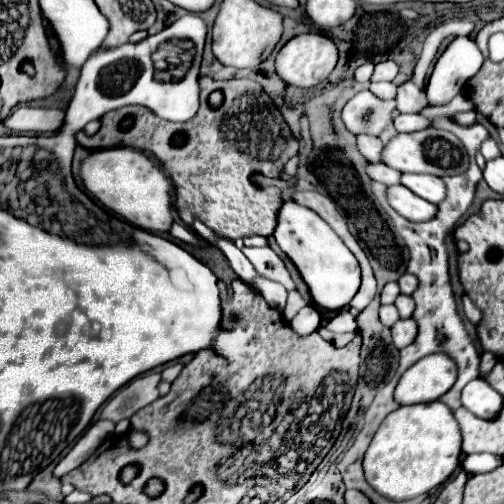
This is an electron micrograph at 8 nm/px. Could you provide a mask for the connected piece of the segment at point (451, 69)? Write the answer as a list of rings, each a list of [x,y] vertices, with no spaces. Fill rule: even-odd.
[[[454,38],[434,64],[426,86],[430,106],[448,104],[482,66],[484,56],[472,38]]]

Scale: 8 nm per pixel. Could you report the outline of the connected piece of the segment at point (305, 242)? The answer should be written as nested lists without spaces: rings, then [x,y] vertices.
[[[284,202],[278,212],[278,246],[296,264],[302,280],[308,284],[312,300],[328,310],[344,308],[360,286],[360,266],[336,232],[310,208],[296,202]]]

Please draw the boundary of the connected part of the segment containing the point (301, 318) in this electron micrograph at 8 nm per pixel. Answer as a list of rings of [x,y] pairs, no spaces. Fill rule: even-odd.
[[[302,308],[290,322],[292,330],[298,334],[298,336],[308,336],[312,332],[316,332],[320,328],[320,314],[318,310],[312,310],[312,308]]]

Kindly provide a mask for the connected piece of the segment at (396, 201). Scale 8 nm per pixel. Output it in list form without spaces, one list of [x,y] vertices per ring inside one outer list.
[[[396,184],[396,186],[390,186],[386,190],[386,198],[388,198],[388,204],[404,218],[408,220],[414,220],[414,222],[426,222],[430,218],[434,218],[436,214],[436,206],[422,200],[420,196],[416,196],[412,190],[408,190],[406,186],[402,184]]]

